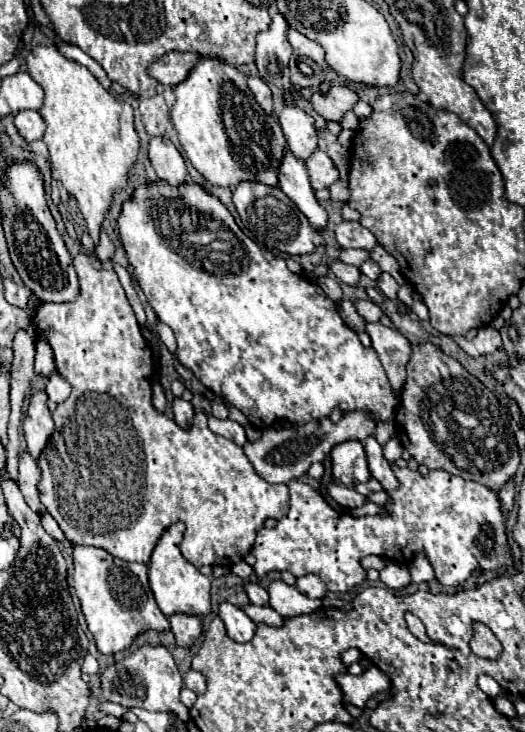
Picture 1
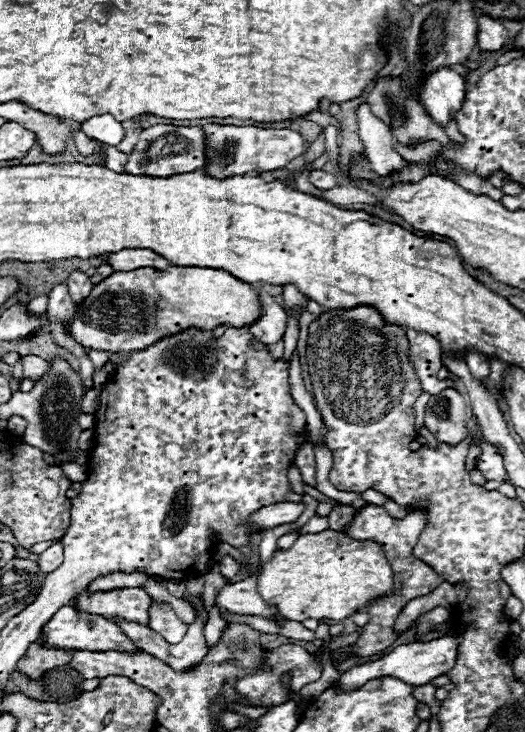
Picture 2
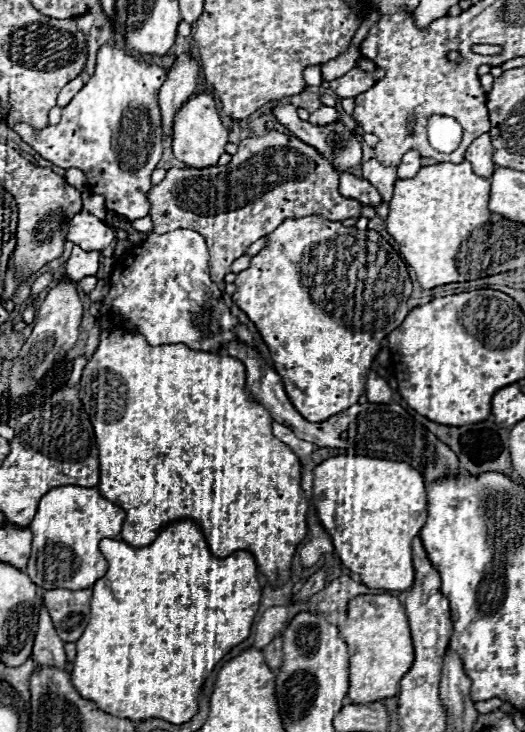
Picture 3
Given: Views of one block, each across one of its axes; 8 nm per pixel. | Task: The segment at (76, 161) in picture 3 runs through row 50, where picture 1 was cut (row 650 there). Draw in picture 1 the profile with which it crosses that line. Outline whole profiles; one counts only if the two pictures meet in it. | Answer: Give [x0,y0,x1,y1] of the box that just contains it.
[74,546,170,656]

